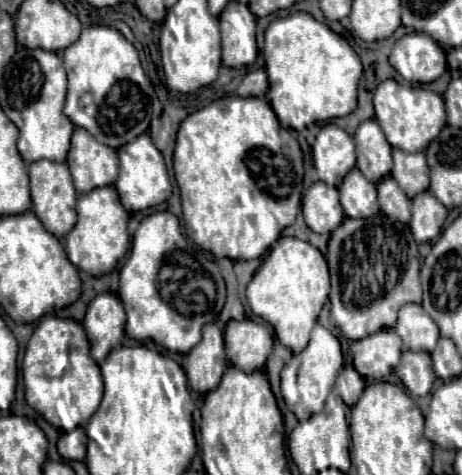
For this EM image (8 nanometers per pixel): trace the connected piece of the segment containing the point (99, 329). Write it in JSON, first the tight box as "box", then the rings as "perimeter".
{"box":[83,294,125,364],"perimeter":[[[97,294],[87,306],[83,328],[91,344],[91,356],[101,364],[125,332],[125,310],[117,294]]]}

